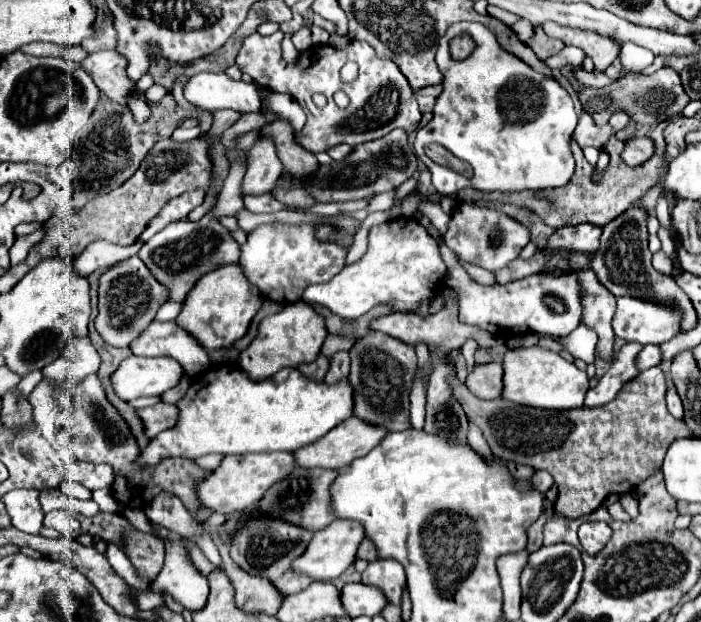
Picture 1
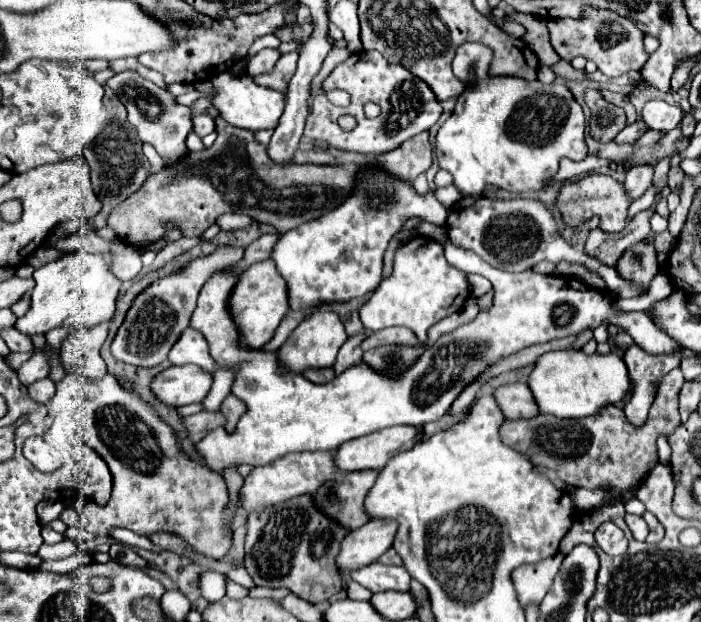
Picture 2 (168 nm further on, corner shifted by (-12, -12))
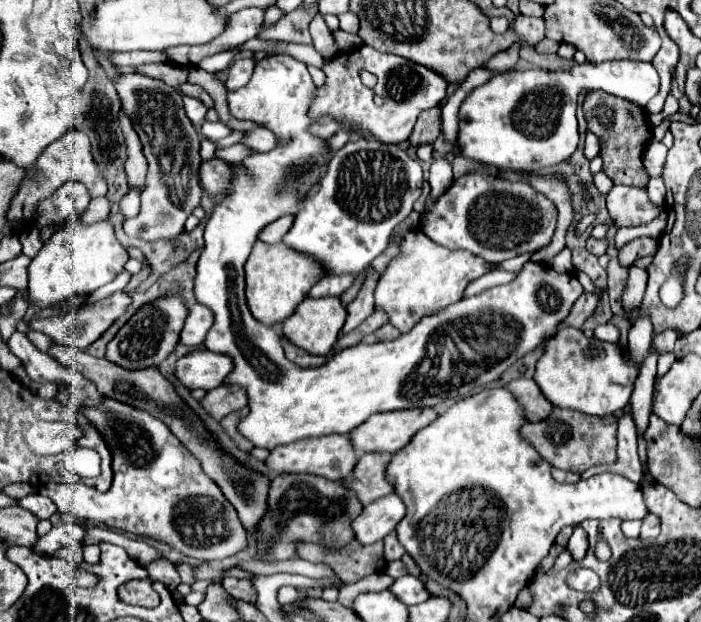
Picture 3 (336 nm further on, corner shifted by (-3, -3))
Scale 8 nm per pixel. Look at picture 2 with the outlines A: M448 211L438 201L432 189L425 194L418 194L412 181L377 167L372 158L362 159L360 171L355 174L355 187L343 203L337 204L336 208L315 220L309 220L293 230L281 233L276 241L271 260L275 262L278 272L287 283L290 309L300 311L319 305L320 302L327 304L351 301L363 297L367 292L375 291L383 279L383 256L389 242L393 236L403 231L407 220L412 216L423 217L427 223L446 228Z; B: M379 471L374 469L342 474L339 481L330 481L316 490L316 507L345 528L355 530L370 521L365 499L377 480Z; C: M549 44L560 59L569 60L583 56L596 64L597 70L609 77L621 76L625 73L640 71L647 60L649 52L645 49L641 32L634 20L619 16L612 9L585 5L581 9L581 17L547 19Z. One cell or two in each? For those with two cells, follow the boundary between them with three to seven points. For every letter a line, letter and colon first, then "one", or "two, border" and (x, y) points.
A: one
B: one
C: one

